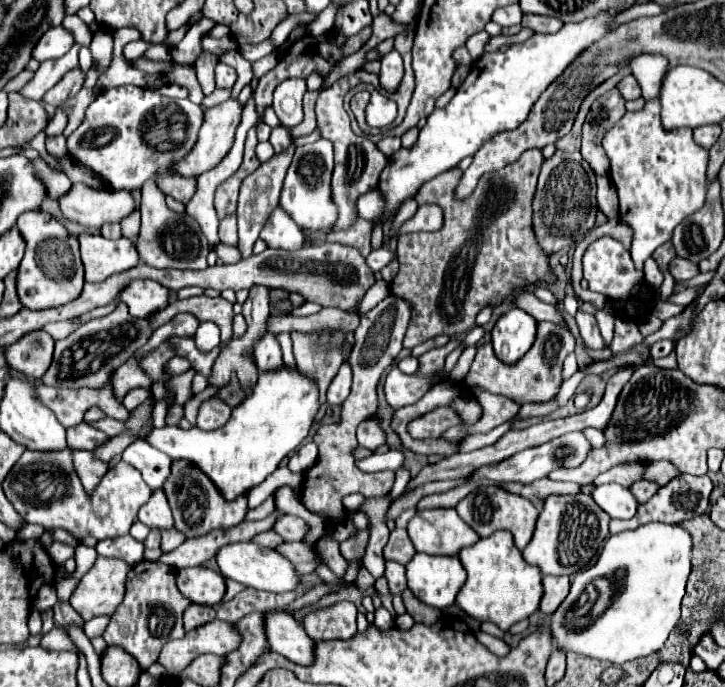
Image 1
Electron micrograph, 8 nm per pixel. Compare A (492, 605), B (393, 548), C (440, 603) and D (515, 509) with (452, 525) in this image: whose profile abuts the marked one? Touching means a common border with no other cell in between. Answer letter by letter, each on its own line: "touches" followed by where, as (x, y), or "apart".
A: touches (468, 546)
B: touches (411, 540)
C: touches (436, 555)
D: touches (466, 523)

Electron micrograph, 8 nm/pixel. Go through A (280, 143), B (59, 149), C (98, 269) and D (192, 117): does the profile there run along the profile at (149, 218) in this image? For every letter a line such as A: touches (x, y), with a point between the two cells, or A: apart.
A: apart
B: apart
C: touches (136, 250)
D: touches (155, 184)

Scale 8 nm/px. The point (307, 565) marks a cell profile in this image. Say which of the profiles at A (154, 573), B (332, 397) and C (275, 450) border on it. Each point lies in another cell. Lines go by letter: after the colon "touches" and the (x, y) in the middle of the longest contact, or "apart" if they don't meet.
A: apart
B: apart
C: apart

